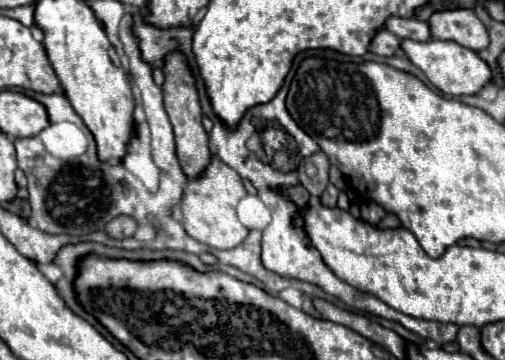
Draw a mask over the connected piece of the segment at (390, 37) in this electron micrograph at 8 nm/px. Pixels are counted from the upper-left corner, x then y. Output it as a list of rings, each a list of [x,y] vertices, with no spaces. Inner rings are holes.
[[[378,29],[374,33],[374,39],[370,41],[370,51],[376,55],[388,57],[388,55],[394,55],[398,49],[400,49],[400,39],[386,29]]]

